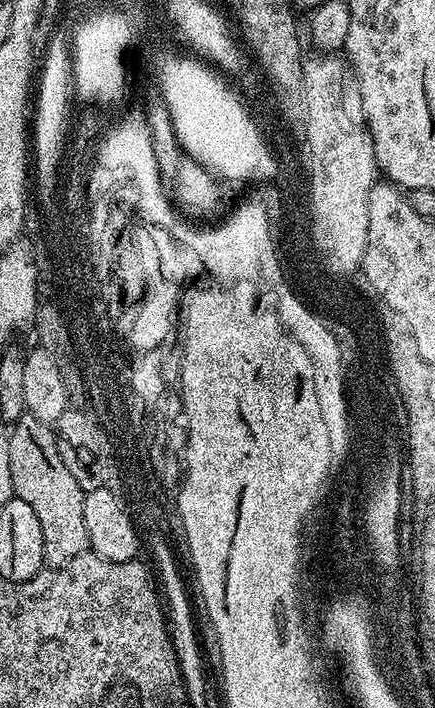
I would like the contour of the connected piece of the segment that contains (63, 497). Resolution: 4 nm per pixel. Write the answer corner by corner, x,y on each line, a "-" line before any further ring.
25,415
17,424
11,425
10,435
8,437
8,445
10,446
10,482
12,483
12,490
15,499
27,502
34,510
35,516
38,518
40,529
42,529
42,550
44,551
44,563
48,568
61,568
66,566
66,562
70,562
70,558
78,558
78,554
89,551
88,547
88,535
86,534
86,517
82,515
82,506
84,505
84,493
85,490
80,485
77,474
71,472
69,461
62,458
59,453
58,442
56,440
56,434
53,425
42,422
38,418
34,418
30,415

